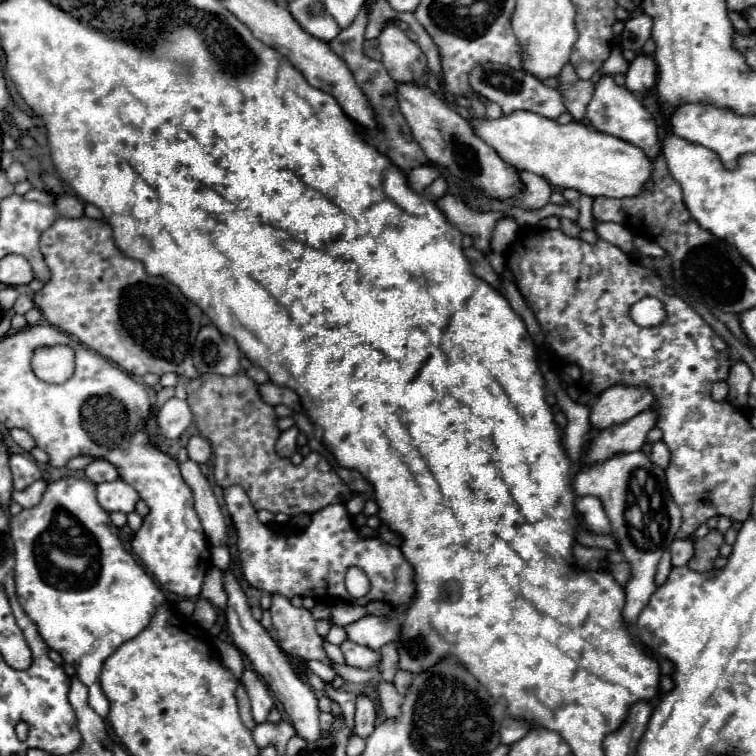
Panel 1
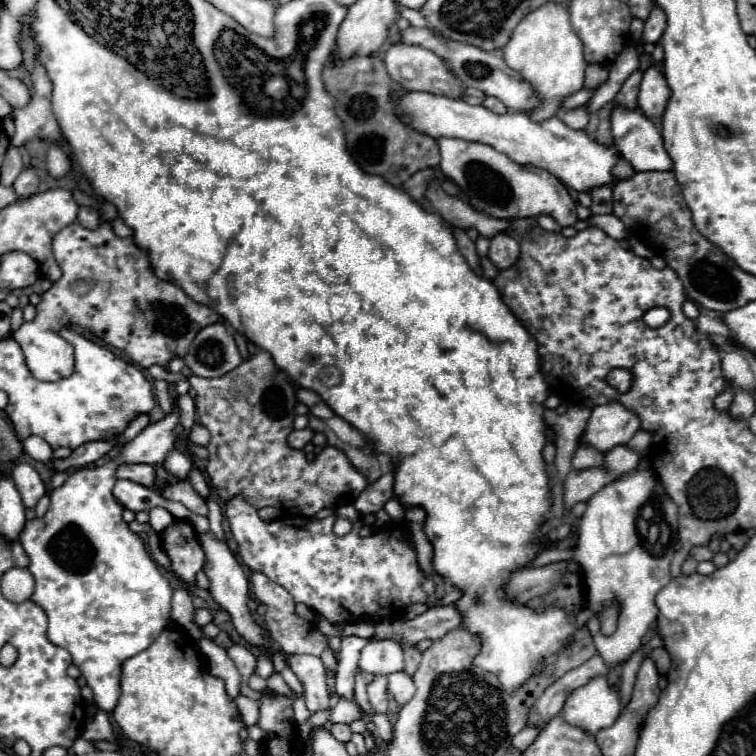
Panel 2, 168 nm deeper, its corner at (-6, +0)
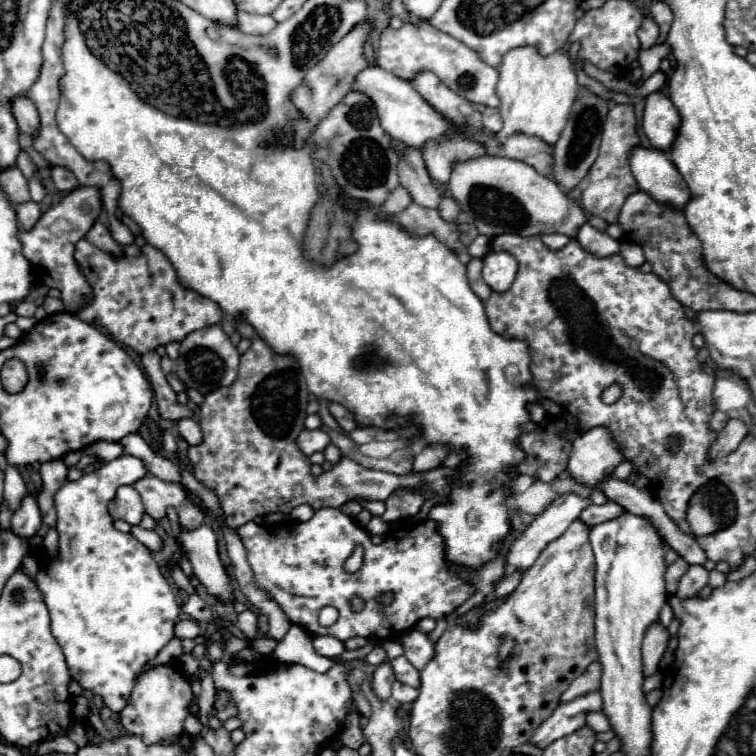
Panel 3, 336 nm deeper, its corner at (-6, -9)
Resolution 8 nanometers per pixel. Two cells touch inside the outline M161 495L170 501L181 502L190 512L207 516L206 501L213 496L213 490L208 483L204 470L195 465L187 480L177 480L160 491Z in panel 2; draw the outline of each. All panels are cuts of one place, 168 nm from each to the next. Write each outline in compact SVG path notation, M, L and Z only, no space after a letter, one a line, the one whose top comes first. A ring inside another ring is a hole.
M195 465L190 471L187 481L190 481L192 487L194 487L194 490L196 490L196 492L198 492L202 498L208 499L209 497L213 496L213 490L208 483L204 470L202 470L202 468L198 470L198 465Z
M177 480L176 483L167 485L160 493L170 501L181 502L183 506L186 506L194 514L203 516L208 514L207 499L202 498L194 490L190 481Z

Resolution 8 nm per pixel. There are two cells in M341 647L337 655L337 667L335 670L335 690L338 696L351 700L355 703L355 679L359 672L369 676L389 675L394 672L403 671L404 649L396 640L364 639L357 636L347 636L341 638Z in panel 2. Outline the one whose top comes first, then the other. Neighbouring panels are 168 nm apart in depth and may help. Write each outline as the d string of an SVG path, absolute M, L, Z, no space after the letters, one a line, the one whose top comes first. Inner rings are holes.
M347 636L341 639L335 670L335 690L338 696L343 696L355 703L355 679L360 672L358 667L359 657L370 639L357 636Z
M370 639L359 657L359 671L369 676L389 675L403 671L404 649L396 640Z

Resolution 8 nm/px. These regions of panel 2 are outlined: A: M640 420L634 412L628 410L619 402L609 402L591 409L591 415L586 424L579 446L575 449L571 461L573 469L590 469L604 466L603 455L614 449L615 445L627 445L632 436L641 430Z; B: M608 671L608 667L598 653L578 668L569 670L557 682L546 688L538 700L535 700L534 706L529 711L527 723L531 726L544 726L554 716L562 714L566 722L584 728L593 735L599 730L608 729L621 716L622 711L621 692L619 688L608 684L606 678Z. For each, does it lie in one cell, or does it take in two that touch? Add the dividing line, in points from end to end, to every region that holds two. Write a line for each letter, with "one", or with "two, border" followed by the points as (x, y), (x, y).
A: two, border (580, 442), (591, 445), (603, 454)
B: two, border (605, 677), (603, 675), (596, 676), (578, 687), (565, 700), (562, 713)

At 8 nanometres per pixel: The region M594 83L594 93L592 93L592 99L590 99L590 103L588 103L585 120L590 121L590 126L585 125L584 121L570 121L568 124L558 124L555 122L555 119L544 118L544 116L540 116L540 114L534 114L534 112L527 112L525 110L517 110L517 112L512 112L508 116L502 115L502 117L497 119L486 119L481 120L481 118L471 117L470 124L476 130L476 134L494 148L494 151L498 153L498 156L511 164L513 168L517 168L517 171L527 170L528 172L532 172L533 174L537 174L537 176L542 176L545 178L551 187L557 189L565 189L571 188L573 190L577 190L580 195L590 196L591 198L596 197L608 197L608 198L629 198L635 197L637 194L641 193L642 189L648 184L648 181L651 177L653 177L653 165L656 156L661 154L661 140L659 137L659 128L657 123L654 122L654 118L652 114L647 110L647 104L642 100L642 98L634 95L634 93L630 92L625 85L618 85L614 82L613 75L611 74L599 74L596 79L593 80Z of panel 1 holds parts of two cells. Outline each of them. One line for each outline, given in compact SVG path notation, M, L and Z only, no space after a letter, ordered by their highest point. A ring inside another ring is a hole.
M599 74L593 83L594 93L585 114L585 120L590 121L590 126L598 132L616 136L639 146L650 158L655 159L658 154L661 154L660 131L652 114L647 110L646 102L642 104L644 102L642 98L630 92L625 85L616 84L611 74Z
M517 110L497 119L471 117L469 121L476 134L492 146L504 162L517 168L517 171L527 170L542 176L553 188L571 188L593 199L629 198L641 193L653 177L655 159L650 158L642 148L598 132L594 127L585 125L584 121L561 125L555 119L525 110Z

